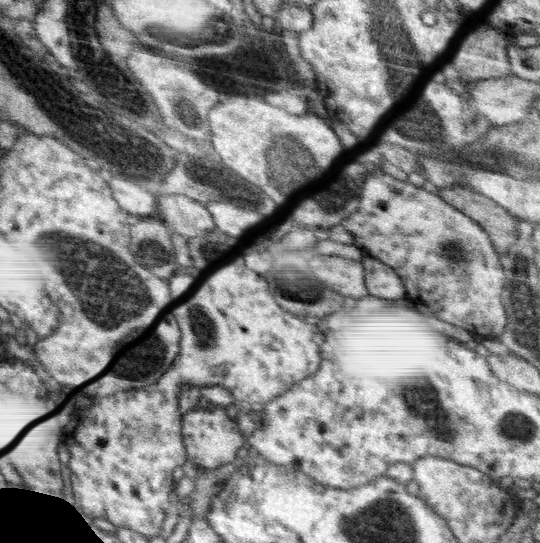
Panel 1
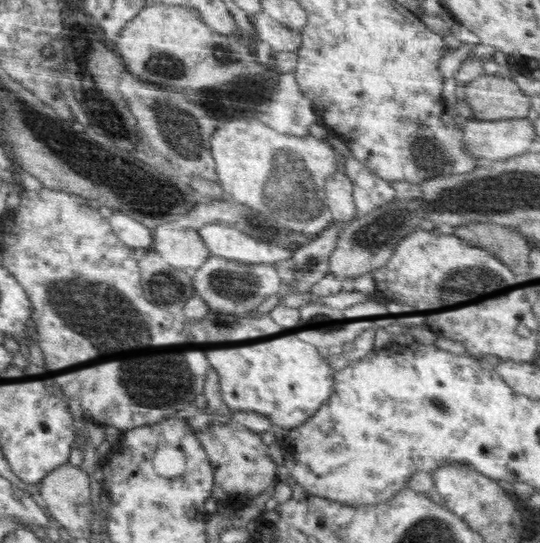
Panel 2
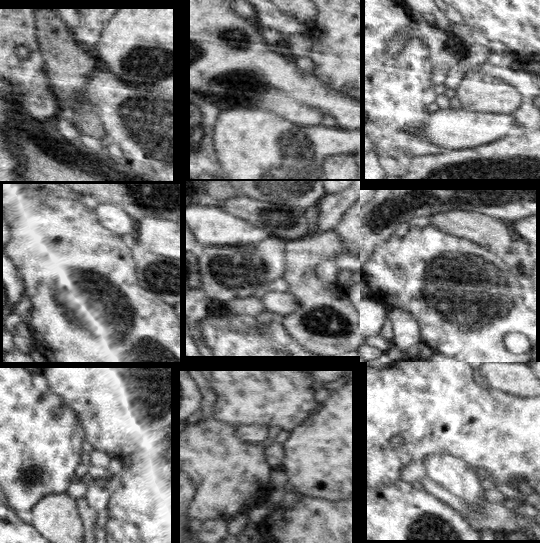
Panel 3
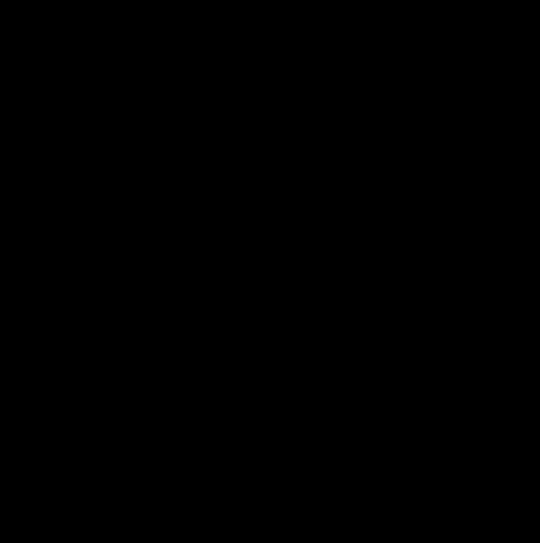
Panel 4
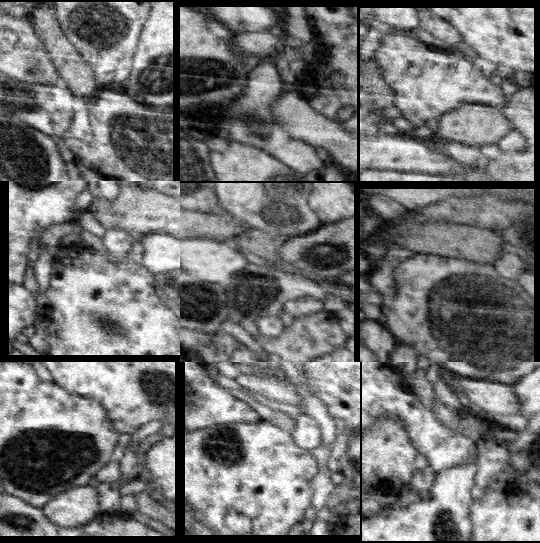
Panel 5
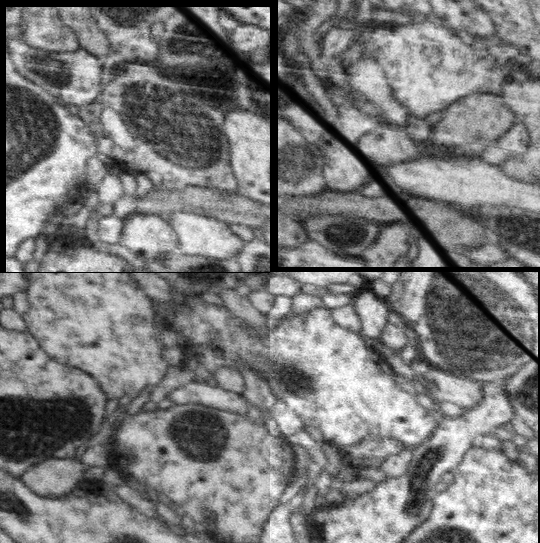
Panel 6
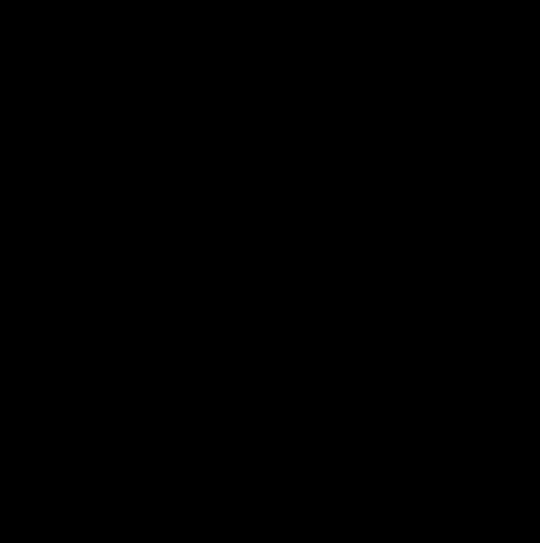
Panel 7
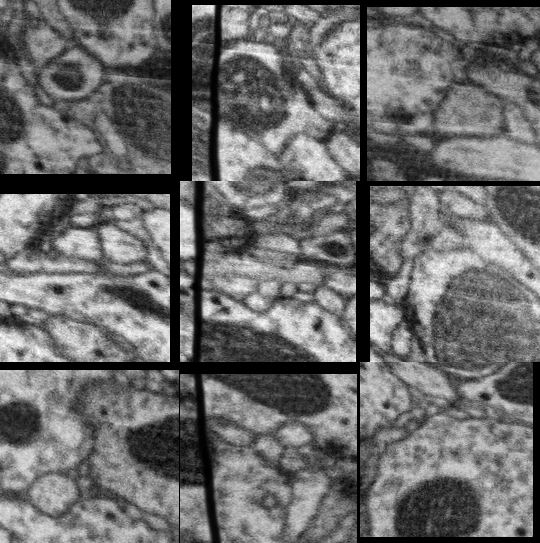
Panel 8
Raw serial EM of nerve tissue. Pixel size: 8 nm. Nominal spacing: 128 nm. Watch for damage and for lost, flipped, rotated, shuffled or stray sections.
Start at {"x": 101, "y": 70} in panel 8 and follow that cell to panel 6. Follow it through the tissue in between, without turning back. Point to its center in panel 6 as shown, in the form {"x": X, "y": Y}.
{"x": 75, "y": 77}

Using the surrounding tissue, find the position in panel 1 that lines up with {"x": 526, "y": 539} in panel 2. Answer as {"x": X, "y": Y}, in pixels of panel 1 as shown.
{"x": 496, "y": 526}

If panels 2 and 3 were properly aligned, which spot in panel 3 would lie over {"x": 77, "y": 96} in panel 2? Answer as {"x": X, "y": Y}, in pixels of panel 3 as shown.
{"x": 53, "y": 94}

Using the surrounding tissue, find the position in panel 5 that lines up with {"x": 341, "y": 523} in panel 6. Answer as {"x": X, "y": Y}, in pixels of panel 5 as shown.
{"x": 372, "y": 535}

